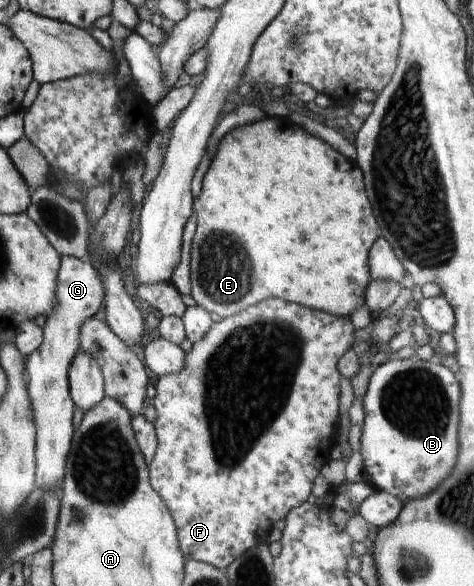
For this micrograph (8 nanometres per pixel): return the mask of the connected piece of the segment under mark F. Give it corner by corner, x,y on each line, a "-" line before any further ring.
271,298
271,300
263,300
259,304
249,306
233,316
227,316
220,322
213,323
213,326
203,334
203,338
199,342
193,342
192,348
184,352
185,364
181,366
177,374
159,376
155,386
156,395
152,400
156,411
156,420
153,424
156,430
157,450
155,450
153,460
149,462
148,471
153,490
161,496
161,500
171,512
173,522
177,527
180,551
185,562
193,559
211,564
221,570
226,569
235,558
239,558
249,548
257,544
267,544
266,536
275,522
285,518
289,511
301,506
309,498
313,480
319,476
323,466
329,464
331,452
339,443
338,408
342,376
339,374
337,363
339,358
357,342
355,332
355,326
350,318
337,318
323,310
311,310
299,304

